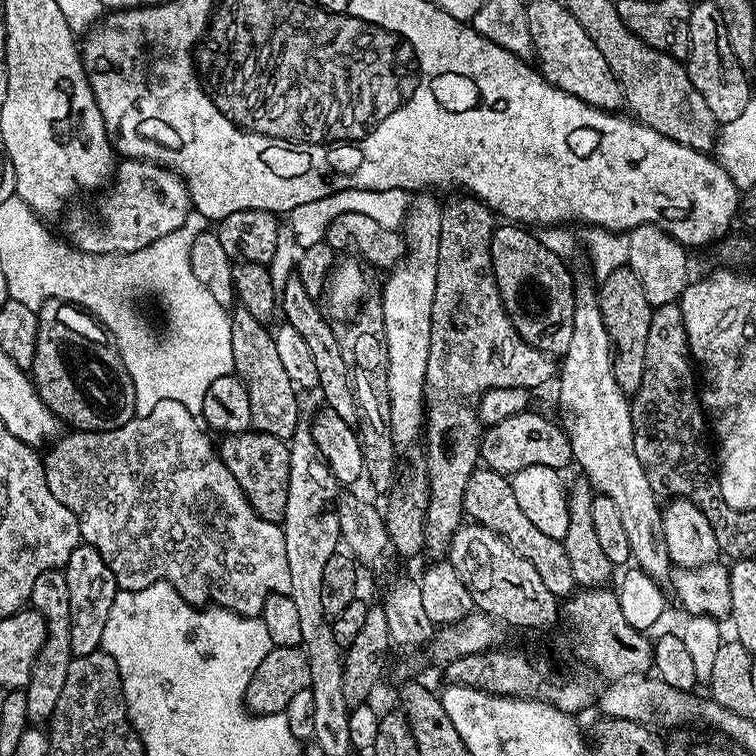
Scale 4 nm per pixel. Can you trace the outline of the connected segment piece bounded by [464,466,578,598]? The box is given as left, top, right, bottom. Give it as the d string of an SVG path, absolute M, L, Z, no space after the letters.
M487 466L477 467L470 482L466 482L464 510L475 523L494 530L515 552L522 554L522 558L526 558L526 562L530 562L530 566L538 570L542 583L546 585L546 590L550 590L550 594L568 598L577 591L574 569L570 566L564 542L542 534L542 530L538 530L538 526L534 526L534 522L526 518L522 506L518 506L518 498L514 498L511 479L505 473L495 472Z

